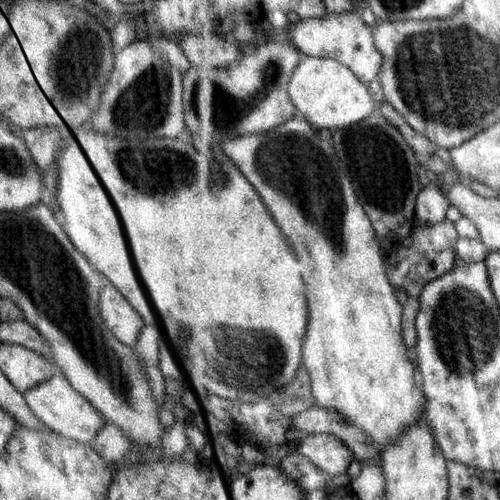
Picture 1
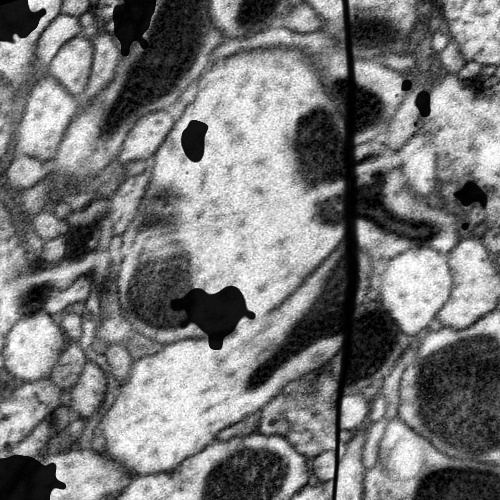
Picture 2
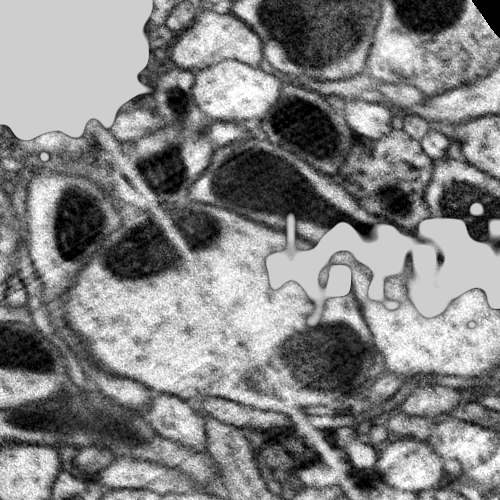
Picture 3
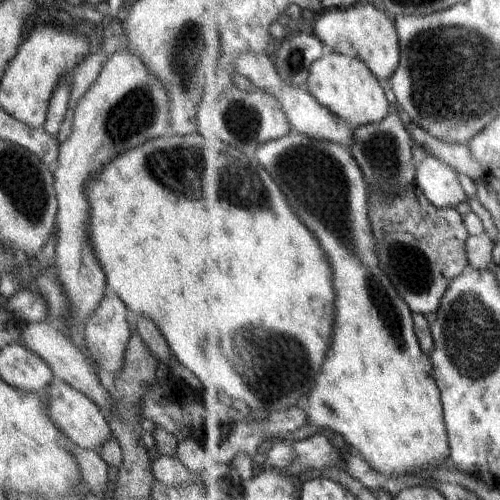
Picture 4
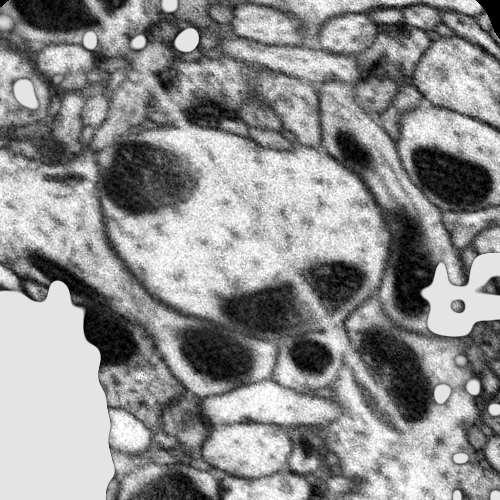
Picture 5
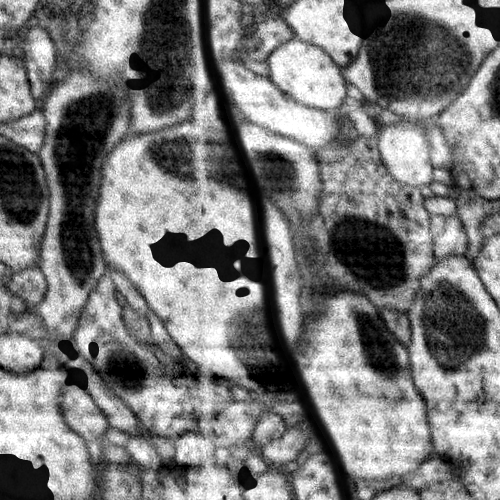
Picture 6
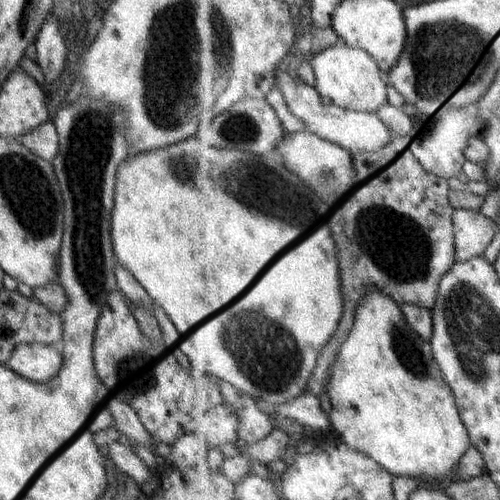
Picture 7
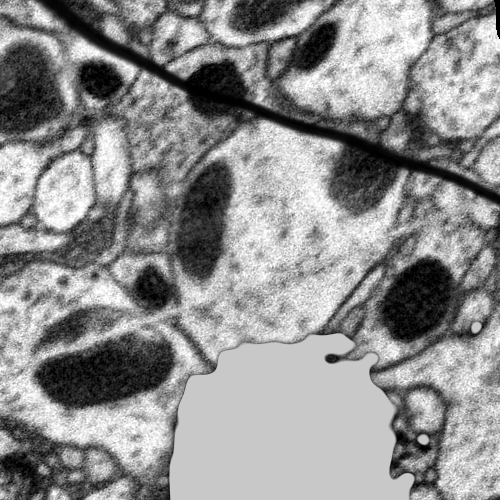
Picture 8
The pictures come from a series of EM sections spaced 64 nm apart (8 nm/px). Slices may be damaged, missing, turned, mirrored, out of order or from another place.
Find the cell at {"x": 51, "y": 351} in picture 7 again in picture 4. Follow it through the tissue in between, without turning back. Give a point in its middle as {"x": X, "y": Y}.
{"x": 17, "y": 365}

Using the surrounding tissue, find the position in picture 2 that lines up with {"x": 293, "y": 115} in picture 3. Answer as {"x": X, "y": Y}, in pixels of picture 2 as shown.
{"x": 377, "y": 340}

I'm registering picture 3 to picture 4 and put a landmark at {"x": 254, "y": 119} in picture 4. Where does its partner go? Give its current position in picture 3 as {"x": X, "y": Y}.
{"x": 178, "y": 167}

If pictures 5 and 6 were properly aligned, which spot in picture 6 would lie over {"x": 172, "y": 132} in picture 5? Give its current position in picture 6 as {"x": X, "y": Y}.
{"x": 219, "y": 371}

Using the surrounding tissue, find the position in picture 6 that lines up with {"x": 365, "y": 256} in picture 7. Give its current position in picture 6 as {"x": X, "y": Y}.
{"x": 341, "y": 268}

